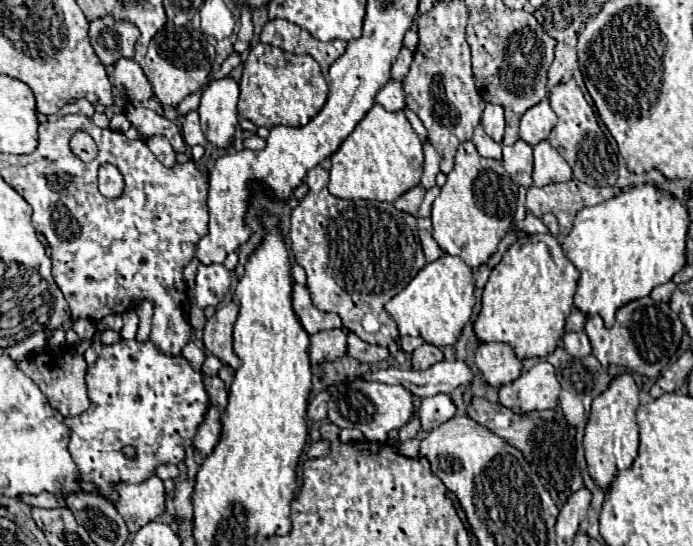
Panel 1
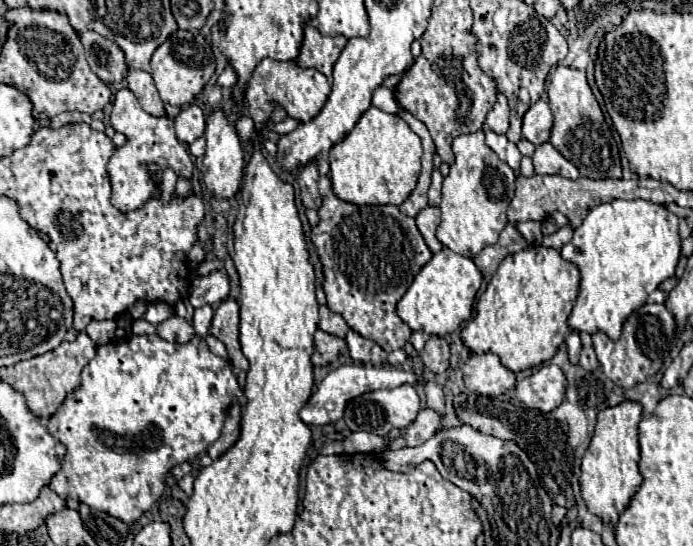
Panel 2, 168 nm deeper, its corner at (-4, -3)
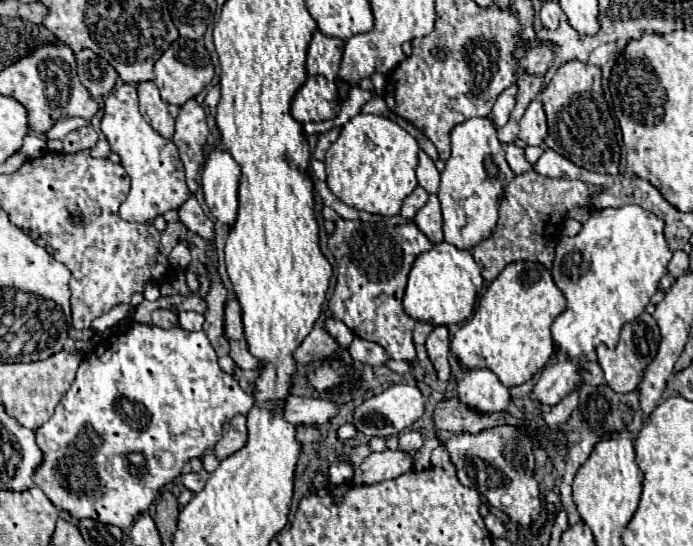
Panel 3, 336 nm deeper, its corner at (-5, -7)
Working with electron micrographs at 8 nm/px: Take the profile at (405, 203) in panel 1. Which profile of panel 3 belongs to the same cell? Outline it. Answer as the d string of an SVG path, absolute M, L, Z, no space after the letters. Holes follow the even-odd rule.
M416 187L416 189L404 199L404 205L402 205L400 215L402 215L404 219L412 221L414 215L416 215L416 211L418 211L420 207L424 207L426 201L428 201L428 193L426 193L422 187Z

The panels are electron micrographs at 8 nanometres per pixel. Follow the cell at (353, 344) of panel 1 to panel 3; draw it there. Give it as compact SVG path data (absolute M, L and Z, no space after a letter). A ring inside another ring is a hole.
M354 337L348 351L350 351L350 357L354 361L370 365L370 367L382 367L388 361L386 351L378 343L370 343L370 341L364 341L360 337Z

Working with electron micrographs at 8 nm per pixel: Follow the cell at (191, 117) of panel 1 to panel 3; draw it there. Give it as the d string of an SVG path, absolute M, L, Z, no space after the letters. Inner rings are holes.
M190 99L180 107L180 113L176 117L174 143L180 151L180 159L186 167L186 183L192 193L196 193L196 189L198 189L196 175L204 163L202 147L206 143L206 137L208 137L206 113L194 99Z

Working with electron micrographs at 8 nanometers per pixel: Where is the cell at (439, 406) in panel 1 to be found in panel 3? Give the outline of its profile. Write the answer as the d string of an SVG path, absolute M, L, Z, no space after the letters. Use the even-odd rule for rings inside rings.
M402 431L400 435L398 435L398 447L402 449L402 451L408 451L408 453L414 453L414 451L418 451L422 445L424 445L424 437L422 437L422 433L420 431Z

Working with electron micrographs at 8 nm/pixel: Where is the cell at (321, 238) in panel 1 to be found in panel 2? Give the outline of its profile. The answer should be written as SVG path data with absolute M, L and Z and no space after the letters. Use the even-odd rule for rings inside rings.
M327 177L319 179L319 191L323 197L323 205L319 209L321 221L313 227L311 239L323 263L323 291L327 295L327 307L333 313L339 313L353 331L375 341L387 353L401 349L409 341L411 329L399 319L395 307L413 283L413 277L433 253L425 245L415 219L403 215L397 207L361 207L341 201L335 197Z

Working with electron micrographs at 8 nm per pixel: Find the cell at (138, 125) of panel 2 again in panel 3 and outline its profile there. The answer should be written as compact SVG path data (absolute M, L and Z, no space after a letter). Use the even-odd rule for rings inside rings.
M124 83L108 95L104 103L102 133L106 135L112 151L120 155L122 167L132 181L126 201L120 205L122 219L136 223L152 221L156 215L164 215L170 209L178 209L192 197L186 185L184 165L180 161L176 145L172 143L172 139L160 137L160 133L156 133L140 115L136 85Z

